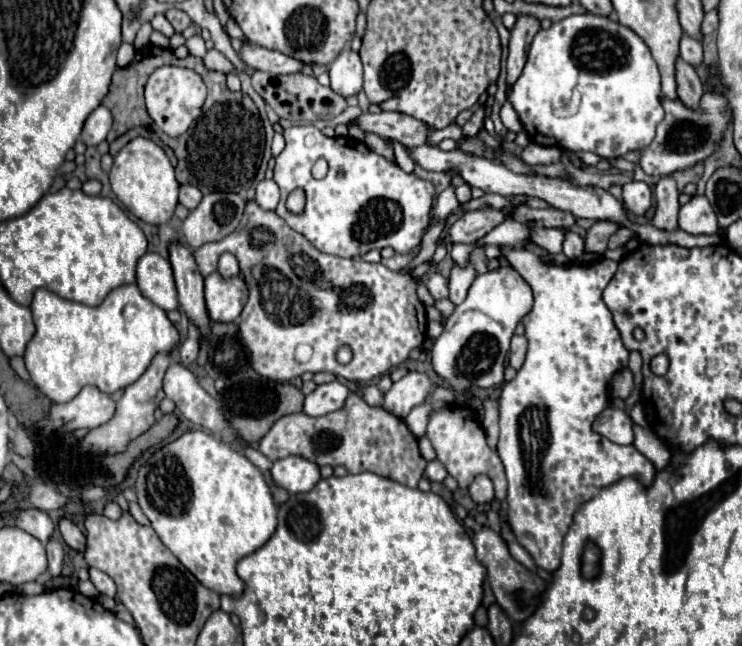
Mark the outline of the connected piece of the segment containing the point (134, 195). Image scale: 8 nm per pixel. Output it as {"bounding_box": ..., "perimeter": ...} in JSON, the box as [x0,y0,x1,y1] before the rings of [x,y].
{"bounding_box":[109,136,179,224],"perimeter":[[[137,136],[131,142],[127,142],[119,154],[113,158],[113,166],[109,170],[111,188],[121,200],[121,204],[141,218],[147,224],[165,224],[171,220],[175,206],[177,206],[177,194],[179,184],[175,180],[173,166],[161,146],[157,146],[153,140]]]}

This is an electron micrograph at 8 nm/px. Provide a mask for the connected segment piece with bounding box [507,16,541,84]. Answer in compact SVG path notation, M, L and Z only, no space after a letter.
M519 16L509 30L509 58L507 58L507 84L513 84L527 60L527 52L533 36L539 32L539 20L535 16Z

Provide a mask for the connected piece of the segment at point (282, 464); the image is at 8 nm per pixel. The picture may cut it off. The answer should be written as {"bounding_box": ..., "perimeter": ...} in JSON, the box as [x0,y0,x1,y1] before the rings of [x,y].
{"bounding_box":[271,456,321,494],"perimeter":[[[287,456],[287,458],[275,460],[271,474],[273,474],[273,480],[279,486],[283,486],[289,494],[309,492],[321,480],[319,466],[301,456]]]}

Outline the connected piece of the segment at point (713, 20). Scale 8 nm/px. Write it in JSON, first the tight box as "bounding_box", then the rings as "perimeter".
{"bounding_box":[701,10,719,36],"perimeter":[[[713,10],[713,12],[707,12],[705,18],[703,18],[703,24],[701,24],[701,34],[707,36],[707,34],[715,32],[715,30],[717,30],[717,24],[719,24],[717,12],[715,12],[715,10]]]}

